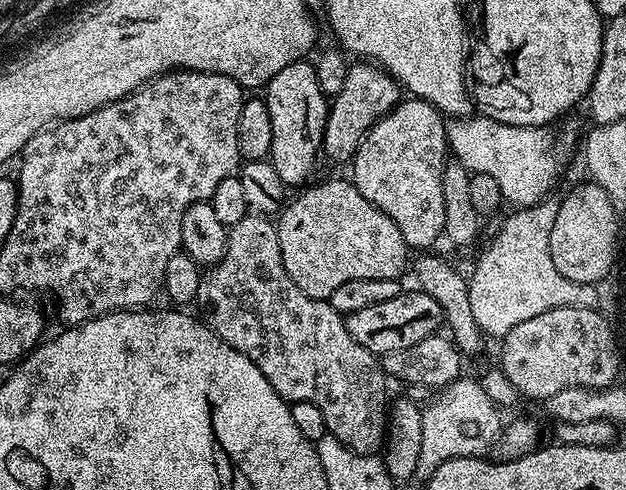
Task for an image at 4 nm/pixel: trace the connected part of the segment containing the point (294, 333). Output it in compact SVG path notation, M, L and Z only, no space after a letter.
M250 213L243 217L243 221L228 228L228 232L227 249L223 253L223 257L214 267L208 268L199 281L199 293L195 300L195 307L198 307L196 310L199 312L200 318L224 343L231 345L231 349L235 349L239 353L243 353L243 357L255 361L255 365L259 365L259 373L263 373L263 377L267 377L267 381L271 381L271 389L275 389L275 393L279 393L279 397L286 403L292 405L299 401L311 401L311 405L319 405L319 413L323 413L323 421L328 434L332 435L334 439L338 439L344 447L351 449L357 455L377 455L386 442L387 420L387 401L385 403L387 375L382 370L378 356L363 349L363 345L359 345L359 341L355 341L355 337L351 337L351 333L347 333L344 318L329 302L307 297L307 293L303 293L303 289L299 289L299 285L295 285L295 281L291 281L287 269L283 269L283 253L279 253L279 233L277 224L272 218L260 213Z

